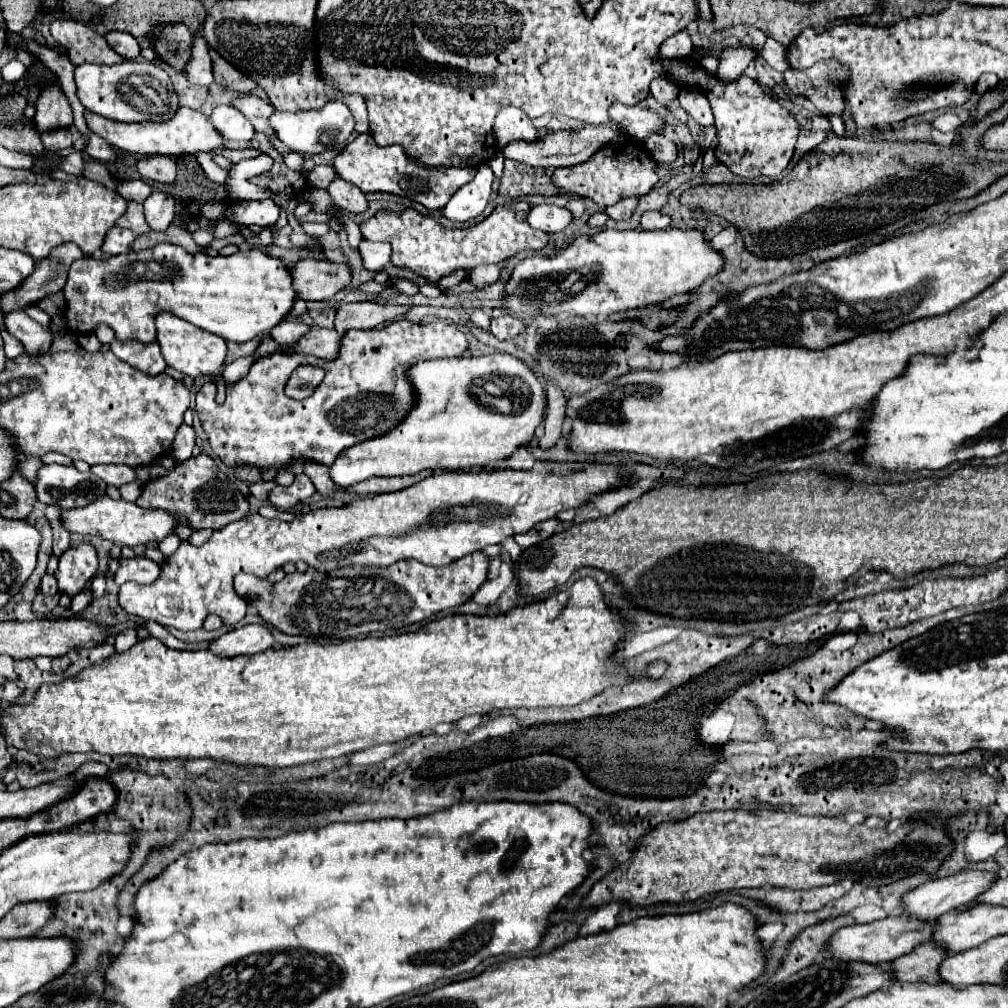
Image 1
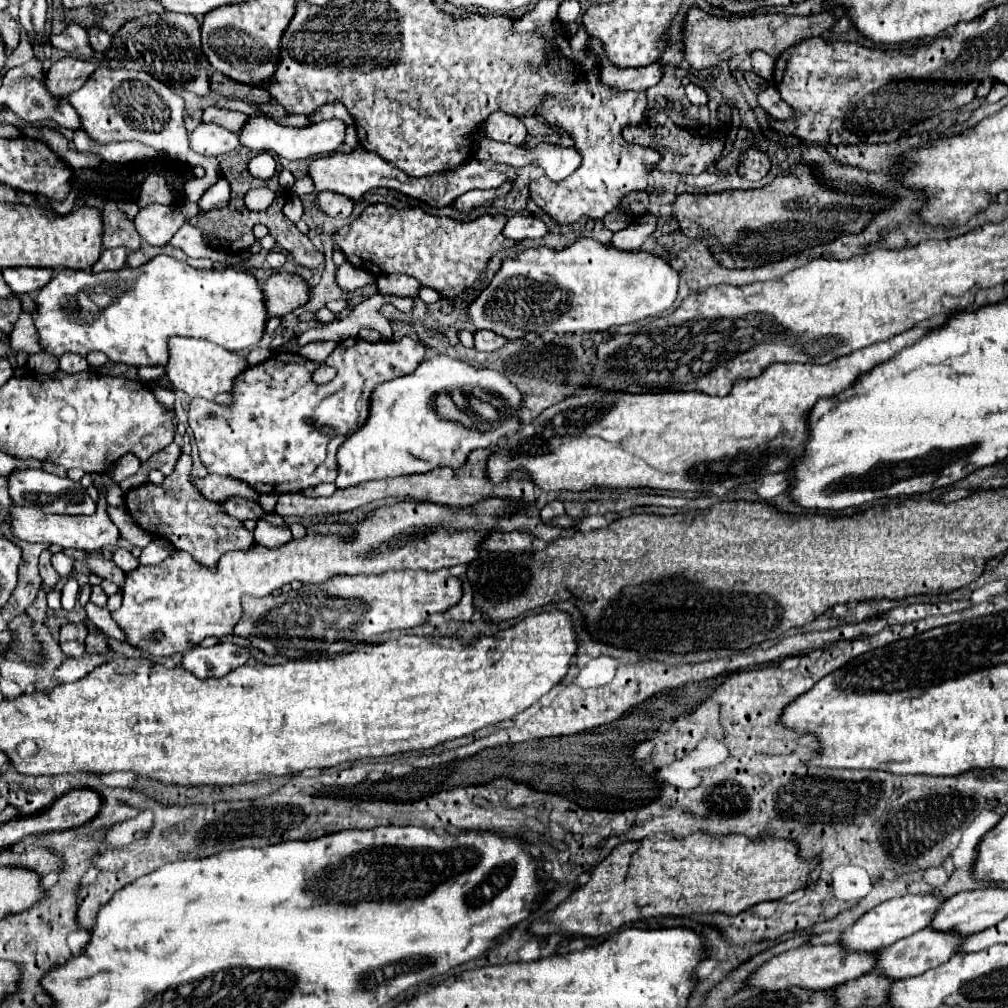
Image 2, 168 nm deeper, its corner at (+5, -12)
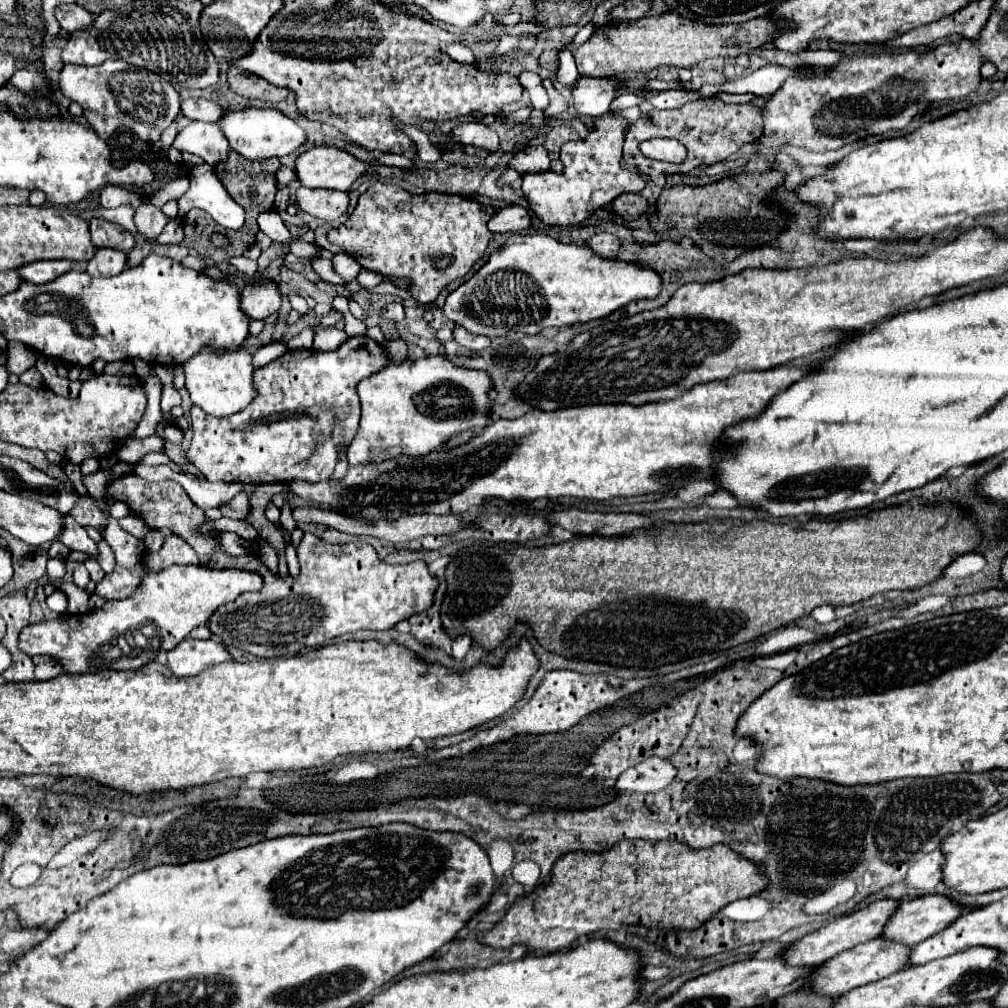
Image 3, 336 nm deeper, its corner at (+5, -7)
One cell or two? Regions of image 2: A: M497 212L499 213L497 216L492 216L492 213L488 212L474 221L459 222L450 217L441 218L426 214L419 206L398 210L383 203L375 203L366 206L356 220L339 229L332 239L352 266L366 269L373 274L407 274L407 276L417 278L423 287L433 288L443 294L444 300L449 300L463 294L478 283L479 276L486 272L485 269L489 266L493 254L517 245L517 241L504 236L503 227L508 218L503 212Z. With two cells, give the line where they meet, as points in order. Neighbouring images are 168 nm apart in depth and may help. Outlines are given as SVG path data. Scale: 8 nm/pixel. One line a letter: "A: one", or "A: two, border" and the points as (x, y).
A: one

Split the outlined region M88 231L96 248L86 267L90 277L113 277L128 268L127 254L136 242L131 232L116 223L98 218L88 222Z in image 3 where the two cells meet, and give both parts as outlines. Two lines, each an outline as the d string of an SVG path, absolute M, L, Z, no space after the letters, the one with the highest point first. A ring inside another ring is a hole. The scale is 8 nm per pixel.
M95 218L88 222L88 231L96 249L111 248L128 254L136 242L127 229L103 219Z
M102 248L96 249L94 257L87 263L86 273L93 278L113 277L126 268L127 254L111 248Z

